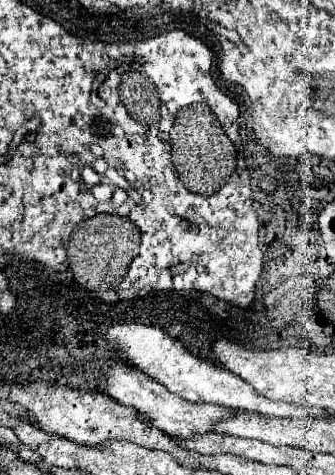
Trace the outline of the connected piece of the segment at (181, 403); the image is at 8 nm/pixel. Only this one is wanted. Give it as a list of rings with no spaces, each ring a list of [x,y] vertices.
[[[129,365],[109,367],[109,371],[99,377],[99,389],[103,393],[111,395],[121,405],[133,407],[137,411],[139,419],[155,425],[157,429],[161,429],[161,431],[165,431],[169,435],[179,435],[179,437],[193,437],[195,433],[209,433],[209,431],[213,431],[213,425],[217,421],[233,415],[231,409],[225,409],[221,405],[203,403],[203,401],[189,403],[187,399],[169,393],[167,387],[161,385],[159,381],[151,379],[149,375],[145,375],[139,369],[133,369]]]

